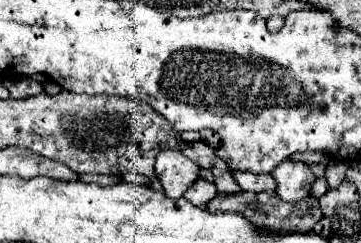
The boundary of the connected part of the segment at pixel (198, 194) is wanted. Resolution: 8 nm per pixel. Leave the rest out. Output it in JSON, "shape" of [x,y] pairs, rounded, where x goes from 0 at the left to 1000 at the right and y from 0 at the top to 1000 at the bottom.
{"shape":[[[546,741],[535,749],[535,765],[524,765],[524,782],[512,790],[512,815],[524,831],[535,831],[540,848],[568,848],[573,831],[584,831],[601,807],[601,782],[590,765],[590,749],[568,749],[568,741]]]}

